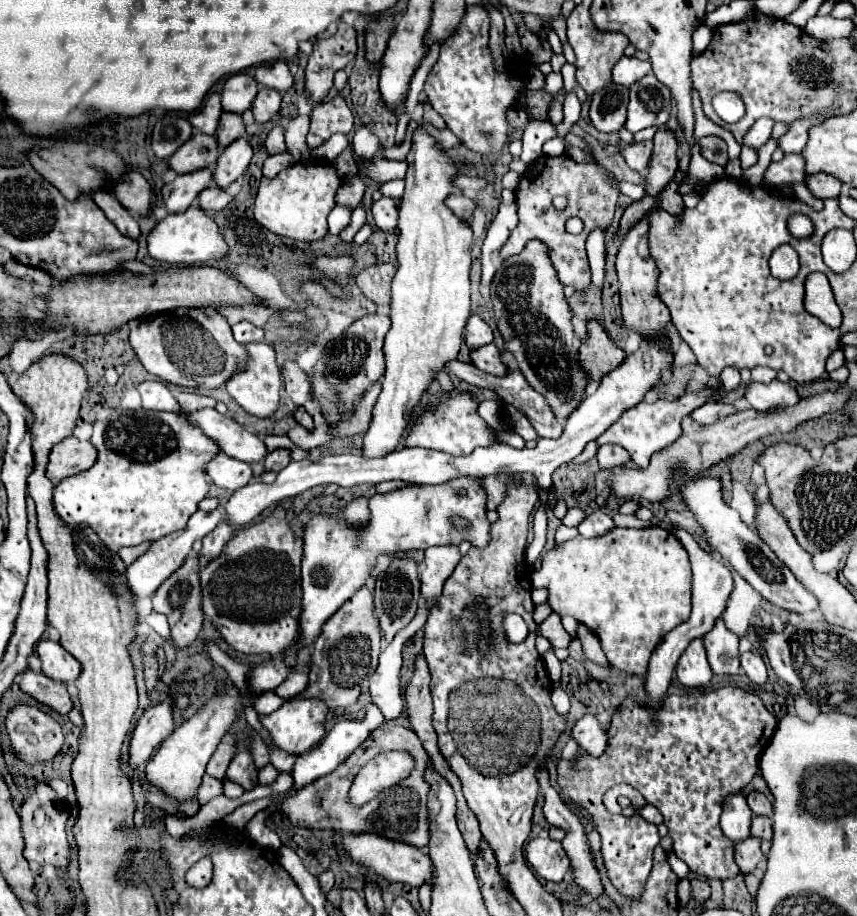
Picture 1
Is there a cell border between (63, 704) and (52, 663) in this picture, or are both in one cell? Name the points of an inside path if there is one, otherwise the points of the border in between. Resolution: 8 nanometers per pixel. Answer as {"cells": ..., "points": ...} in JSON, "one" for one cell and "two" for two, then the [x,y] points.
{"cells":"two","points":[[42,673],[45,674],[46,677],[52,678],[54,681],[66,684]]}

